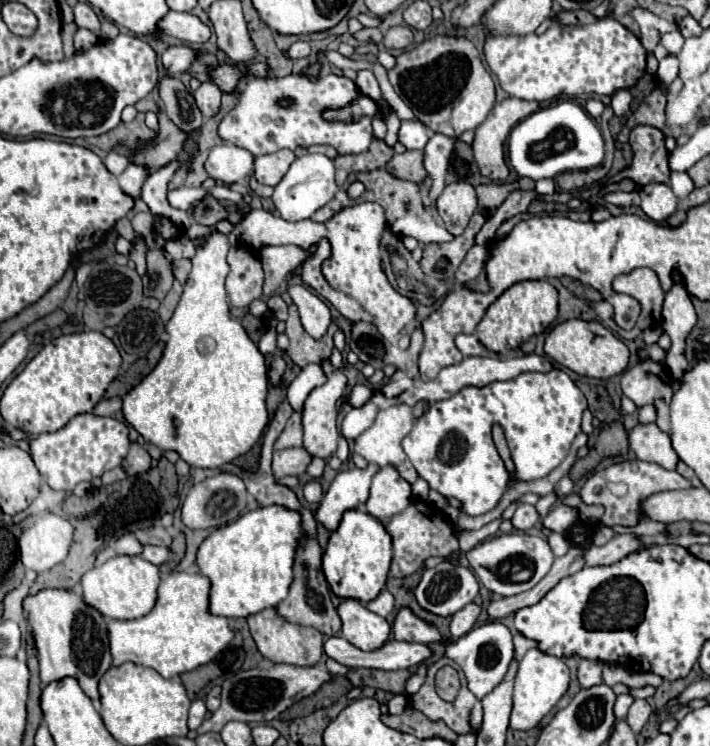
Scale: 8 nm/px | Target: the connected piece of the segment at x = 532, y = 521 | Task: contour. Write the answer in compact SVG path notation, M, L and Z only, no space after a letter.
M520 504L512 516L512 524L516 530L528 530L528 528L536 526L538 520L540 520L540 516L532 504Z

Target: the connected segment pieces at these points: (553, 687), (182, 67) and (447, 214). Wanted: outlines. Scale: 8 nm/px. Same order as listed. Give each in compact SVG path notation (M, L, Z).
M530 648L524 658L520 660L520 668L514 682L514 708L510 714L510 728L514 730L530 730L538 726L538 722L556 706L556 702L566 694L568 690L568 666L556 658L546 656L546 652L538 648Z
M170 46L164 50L164 56L162 56L162 64L166 72L174 76L180 76L182 72L186 72L196 60L198 60L198 50L190 46Z
M466 182L448 184L436 200L438 216L452 236L460 236L476 212L476 192Z

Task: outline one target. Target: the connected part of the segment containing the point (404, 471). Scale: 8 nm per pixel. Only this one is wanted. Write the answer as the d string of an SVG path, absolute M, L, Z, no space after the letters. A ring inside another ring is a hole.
M406 404L390 406L390 408L382 410L382 412L378 412L376 422L362 436L358 436L356 446L354 446L354 452L358 452L368 462L374 462L378 466L388 466L388 464L396 466L398 472L400 472L400 476L406 478L410 484L414 484L416 478L418 478L418 474L416 474L414 466L412 466L412 462L408 460L408 456L404 454L402 444L400 444L402 438L412 430L412 424L414 424L414 416L412 416L412 408L410 406L406 406Z

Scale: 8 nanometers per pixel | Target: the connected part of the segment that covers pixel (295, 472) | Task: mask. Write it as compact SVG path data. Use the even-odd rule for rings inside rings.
M288 448L288 450L276 450L272 460L272 472L276 478L282 476L304 476L306 466L310 464L312 456L304 448Z

